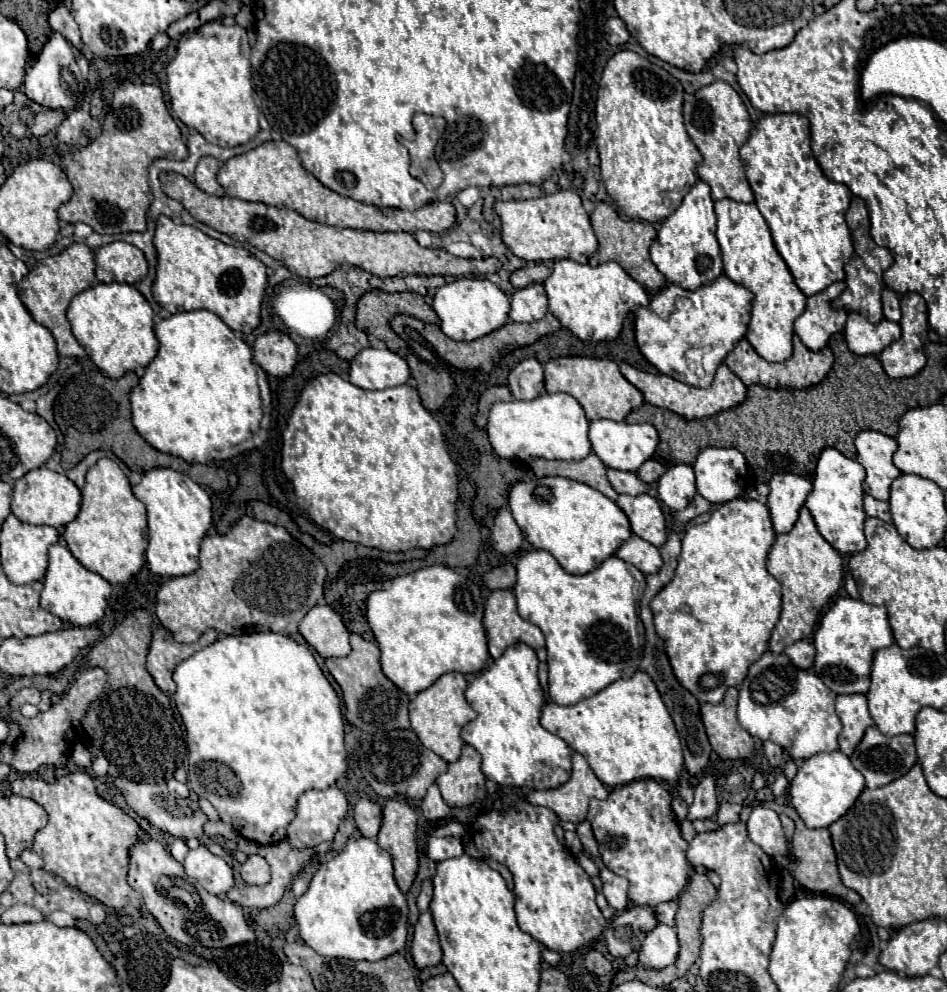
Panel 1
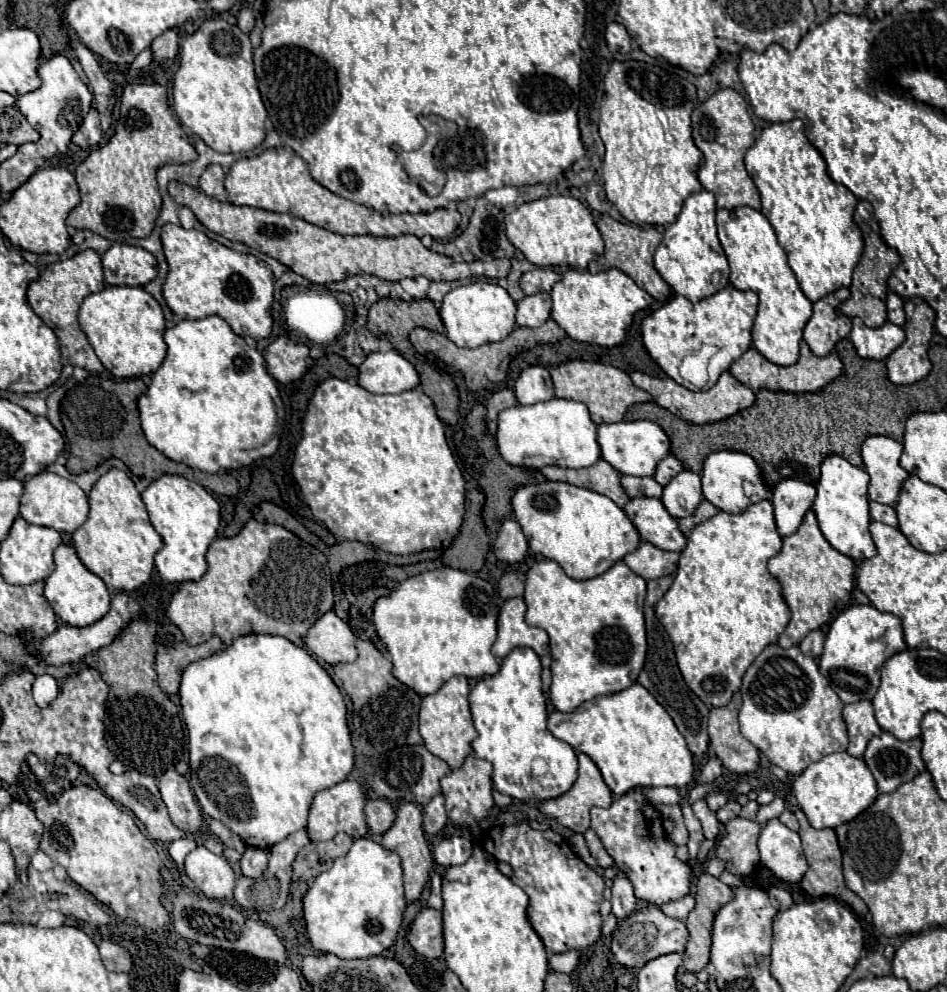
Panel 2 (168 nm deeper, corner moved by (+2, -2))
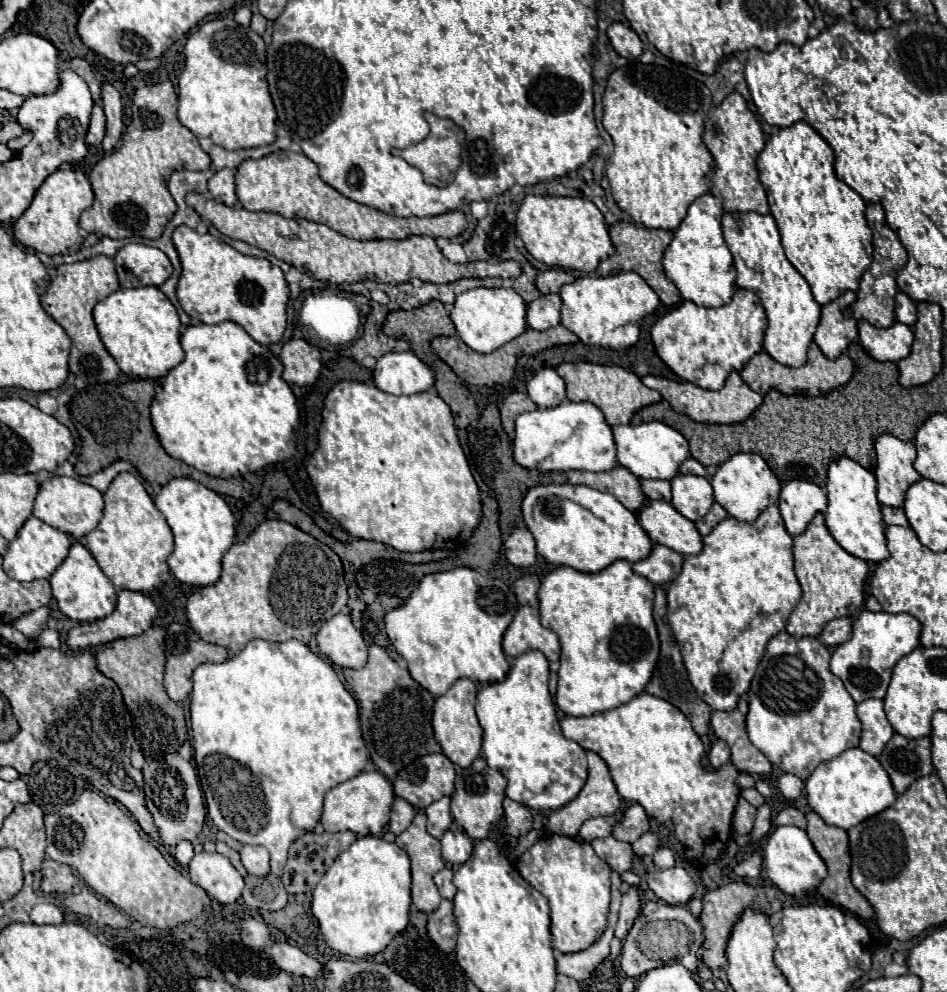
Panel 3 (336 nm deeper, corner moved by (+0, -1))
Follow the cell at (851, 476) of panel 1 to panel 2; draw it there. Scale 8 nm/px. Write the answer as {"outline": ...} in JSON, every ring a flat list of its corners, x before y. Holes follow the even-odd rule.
{"outline":[[828,455,822,461,822,475,816,485,816,499,814,499,814,513,820,525,822,535,826,541,838,549,842,555,862,561,876,555,874,541,868,533,870,515,868,515,868,473,860,467,854,467,840,455]]}

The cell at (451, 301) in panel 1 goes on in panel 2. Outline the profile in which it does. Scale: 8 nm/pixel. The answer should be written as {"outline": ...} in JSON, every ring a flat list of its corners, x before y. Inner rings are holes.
{"outline":[[468,283,444,295,440,317,446,327,446,337,458,347,480,347,484,343,502,341,514,329,516,303,500,285]]}

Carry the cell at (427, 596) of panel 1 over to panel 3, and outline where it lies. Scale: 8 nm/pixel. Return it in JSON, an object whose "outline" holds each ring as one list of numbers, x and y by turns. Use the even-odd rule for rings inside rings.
{"outline":[[462,566,424,576,410,598,400,608,386,614,386,632,396,652,408,662,412,678,416,678,416,682,434,696,442,696,458,678,470,678,474,682,502,682,508,676,510,664,502,650,502,636,518,612,518,606,514,592,502,580]]}

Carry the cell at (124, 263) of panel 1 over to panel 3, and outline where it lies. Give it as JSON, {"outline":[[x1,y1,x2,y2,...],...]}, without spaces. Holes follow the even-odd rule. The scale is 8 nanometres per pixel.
{"outline":[[126,244,118,250,114,262,122,288,162,286,172,274,168,256,146,244]]}

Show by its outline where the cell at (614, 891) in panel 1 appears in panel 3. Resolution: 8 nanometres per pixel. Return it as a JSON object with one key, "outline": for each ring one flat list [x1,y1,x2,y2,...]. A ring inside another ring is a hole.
{"outline":[[630,888,628,894,622,896,622,904,620,904,620,914,618,914,618,924,616,924,616,930,614,930,614,936,624,940,628,930,632,928,634,920,638,918,640,914,640,900,642,900,642,894,638,888]]}

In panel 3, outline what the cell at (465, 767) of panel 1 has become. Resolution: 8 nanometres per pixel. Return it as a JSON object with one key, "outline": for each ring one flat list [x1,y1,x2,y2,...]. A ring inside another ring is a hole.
{"outline":[[478,758,468,768,456,768,456,792,452,796,452,816,466,830,466,834,474,840,484,840,488,832,498,824,504,816,502,800,506,798,508,780,498,772,488,768,484,758]]}

